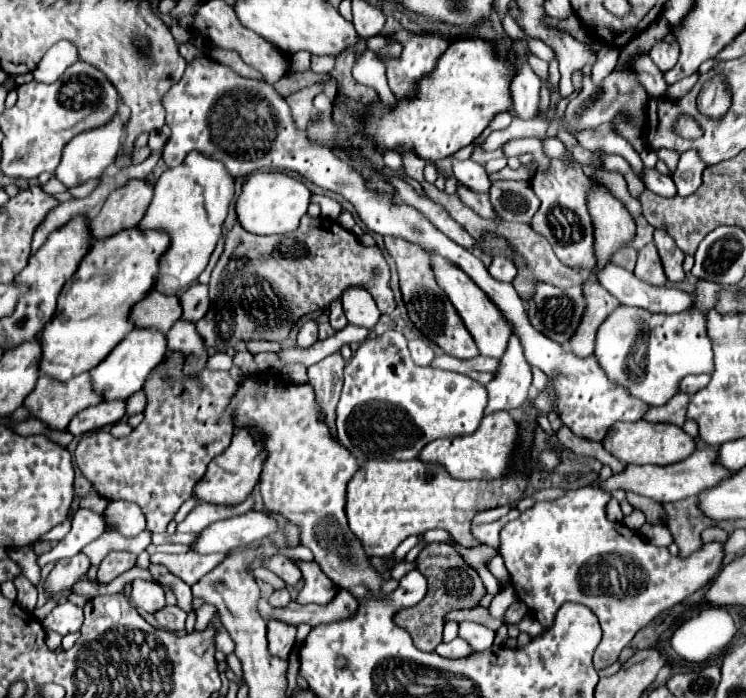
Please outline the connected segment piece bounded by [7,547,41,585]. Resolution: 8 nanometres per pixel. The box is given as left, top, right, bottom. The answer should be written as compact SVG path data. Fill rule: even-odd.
M25 547L25 549L7 549L7 555L11 561L15 561L21 571L25 573L25 577L37 585L41 581L39 577L39 565L37 565L37 555L33 553L33 547Z

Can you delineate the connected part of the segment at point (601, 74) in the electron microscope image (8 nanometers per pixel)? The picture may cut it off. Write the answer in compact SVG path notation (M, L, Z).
M615 48L601 50L597 54L597 59L592 68L592 80L595 84L600 84L602 80L615 68L619 52Z

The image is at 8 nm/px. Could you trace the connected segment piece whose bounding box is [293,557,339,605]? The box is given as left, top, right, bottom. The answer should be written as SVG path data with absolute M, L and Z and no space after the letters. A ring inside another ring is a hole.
M293 557L293 563L301 569L303 573L303 589L299 591L297 595L297 603L299 605L307 605L307 603L319 603L319 605L325 605L329 603L335 595L337 595L337 585L321 571L321 567L315 563L315 561L301 561L301 559L295 559Z

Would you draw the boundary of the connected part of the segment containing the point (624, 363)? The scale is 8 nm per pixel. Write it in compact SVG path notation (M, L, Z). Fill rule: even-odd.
M697 281L695 309L687 313L663 315L629 305L613 309L597 329L593 351L609 381L625 387L649 407L661 407L679 391L679 383L685 375L713 373L713 349L705 333L705 311L715 305L719 289L721 285Z

